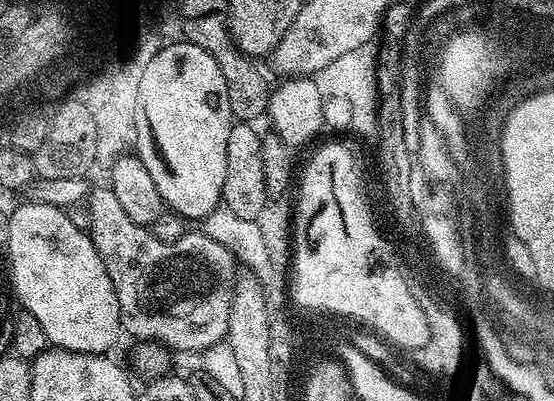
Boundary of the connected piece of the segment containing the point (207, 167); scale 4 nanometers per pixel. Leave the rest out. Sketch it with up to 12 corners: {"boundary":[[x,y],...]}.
{"boundary":[[193,43],[139,81],[134,153],[165,207],[221,205],[234,124],[226,80]]}

